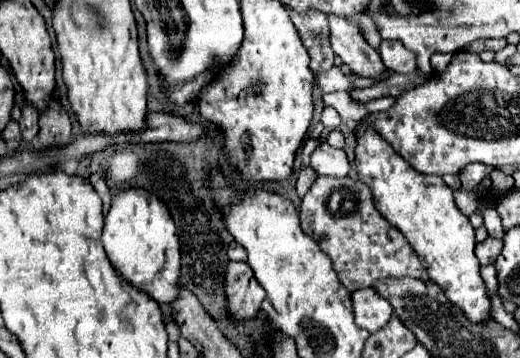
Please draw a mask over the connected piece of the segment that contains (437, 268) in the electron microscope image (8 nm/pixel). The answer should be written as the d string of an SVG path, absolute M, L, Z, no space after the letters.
M363 126L357 134L355 166L357 166L359 180L363 184L367 184L373 192L375 208L387 218L387 222L391 222L391 226L397 226L401 230L401 234L407 238L407 242L415 250L417 258L425 264L429 278L437 286L441 286L441 290L445 292L445 296L453 304L457 304L463 310L467 320L471 320L475 324L489 320L491 318L491 298L489 298L489 292L485 288L485 282L479 276L479 260L473 254L473 250L475 250L475 230L473 230L469 218L465 214L461 214L457 210L457 206L453 204L453 190L439 176L419 174L375 130L371 130L367 126Z

